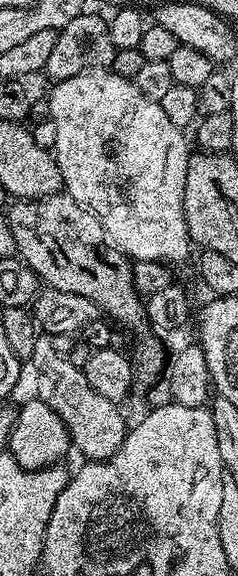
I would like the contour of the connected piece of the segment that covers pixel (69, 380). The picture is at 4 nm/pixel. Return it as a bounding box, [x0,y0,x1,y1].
[31,336,127,460]

